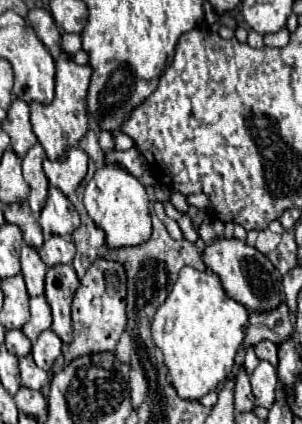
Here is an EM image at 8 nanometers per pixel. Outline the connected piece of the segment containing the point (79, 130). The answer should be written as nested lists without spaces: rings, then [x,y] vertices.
[[[64,51],[56,59],[56,95],[52,103],[30,103],[30,119],[34,133],[44,147],[50,161],[58,159],[66,149],[78,145],[78,141],[88,131],[88,113],[86,113],[86,93],[90,85],[92,67],[90,65],[76,65],[72,57]]]

